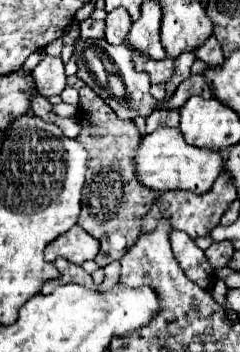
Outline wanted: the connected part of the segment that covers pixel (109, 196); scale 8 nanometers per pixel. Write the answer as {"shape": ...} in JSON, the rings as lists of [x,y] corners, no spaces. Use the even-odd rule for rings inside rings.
{"shape":[[[78,76],[68,78],[68,86],[80,92],[80,118],[82,124],[92,126],[94,130],[80,130],[82,146],[90,154],[88,162],[88,182],[82,190],[82,214],[78,224],[88,230],[94,238],[100,240],[100,252],[94,258],[98,266],[106,266],[112,260],[118,260],[126,254],[128,246],[136,242],[142,226],[142,218],[148,214],[150,206],[160,196],[158,192],[144,190],[136,176],[132,174],[132,150],[136,150],[140,142],[140,132],[132,120],[116,118],[116,112],[94,92],[90,90]]]}

